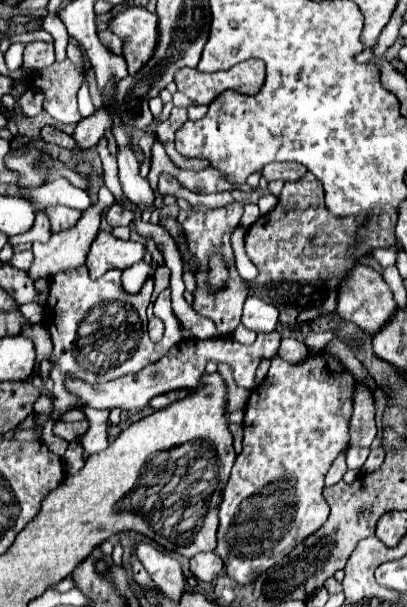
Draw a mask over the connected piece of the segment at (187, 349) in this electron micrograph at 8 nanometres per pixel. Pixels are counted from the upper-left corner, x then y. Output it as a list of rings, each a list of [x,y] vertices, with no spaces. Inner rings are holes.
[[[278,332],[258,334],[256,342],[250,346],[240,344],[232,338],[208,338],[208,340],[188,338],[180,344],[176,344],[176,348],[170,348],[168,354],[164,354],[158,362],[146,366],[138,374],[128,374],[128,376],[118,378],[118,380],[110,380],[108,384],[98,384],[96,388],[90,384],[84,384],[82,380],[64,380],[64,388],[70,394],[74,394],[86,408],[98,408],[98,410],[110,410],[110,408],[134,410],[134,408],[138,408],[138,410],[142,410],[158,394],[178,390],[178,388],[200,388],[204,368],[210,360],[214,360],[216,364],[224,362],[232,368],[232,374],[234,374],[234,380],[238,386],[252,390],[254,388],[254,372],[256,372],[260,360],[262,358],[270,360],[270,358],[278,356],[280,340],[282,340],[282,336]]]

